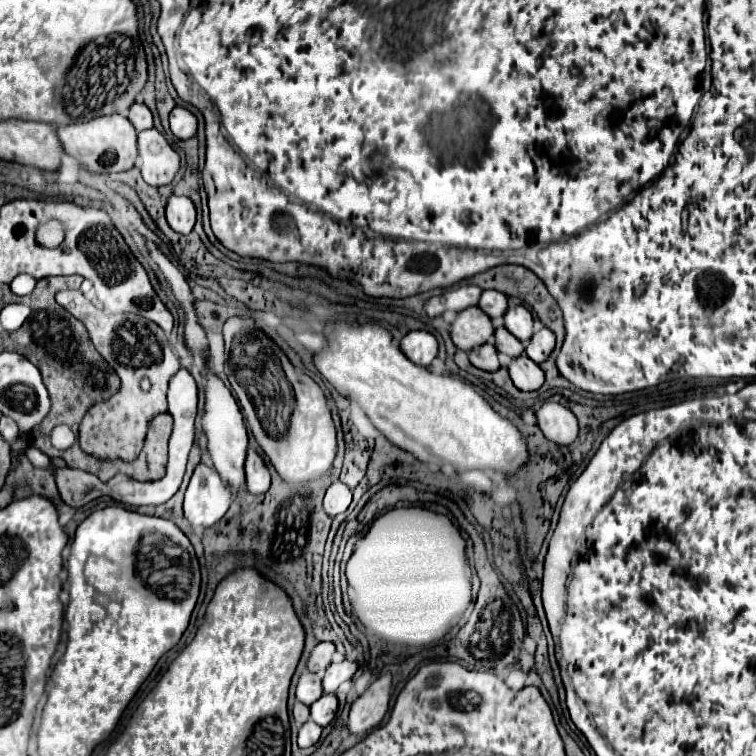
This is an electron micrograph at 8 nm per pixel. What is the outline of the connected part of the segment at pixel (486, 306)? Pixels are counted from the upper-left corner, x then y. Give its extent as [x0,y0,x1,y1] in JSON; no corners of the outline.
[479,291,509,317]

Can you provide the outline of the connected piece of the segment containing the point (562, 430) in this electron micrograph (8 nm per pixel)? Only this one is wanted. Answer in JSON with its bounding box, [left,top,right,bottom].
[537,403,577,445]

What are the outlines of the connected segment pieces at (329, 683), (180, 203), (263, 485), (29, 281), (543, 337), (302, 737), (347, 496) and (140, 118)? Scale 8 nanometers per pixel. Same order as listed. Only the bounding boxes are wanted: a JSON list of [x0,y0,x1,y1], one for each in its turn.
[[323,659,359,693],[167,195,195,235],[245,449,271,495],[11,273,37,295],[525,327,555,363],[297,721,321,747],[323,481,351,517],[129,103,153,131]]

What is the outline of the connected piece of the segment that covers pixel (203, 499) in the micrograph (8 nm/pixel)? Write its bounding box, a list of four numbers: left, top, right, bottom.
[183,463,233,529]

